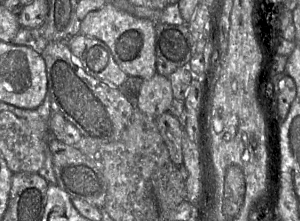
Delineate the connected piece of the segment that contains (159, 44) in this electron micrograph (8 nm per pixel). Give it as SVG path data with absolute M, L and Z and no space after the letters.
M155 23L156 73L168 77L191 58L191 37L187 24Z

